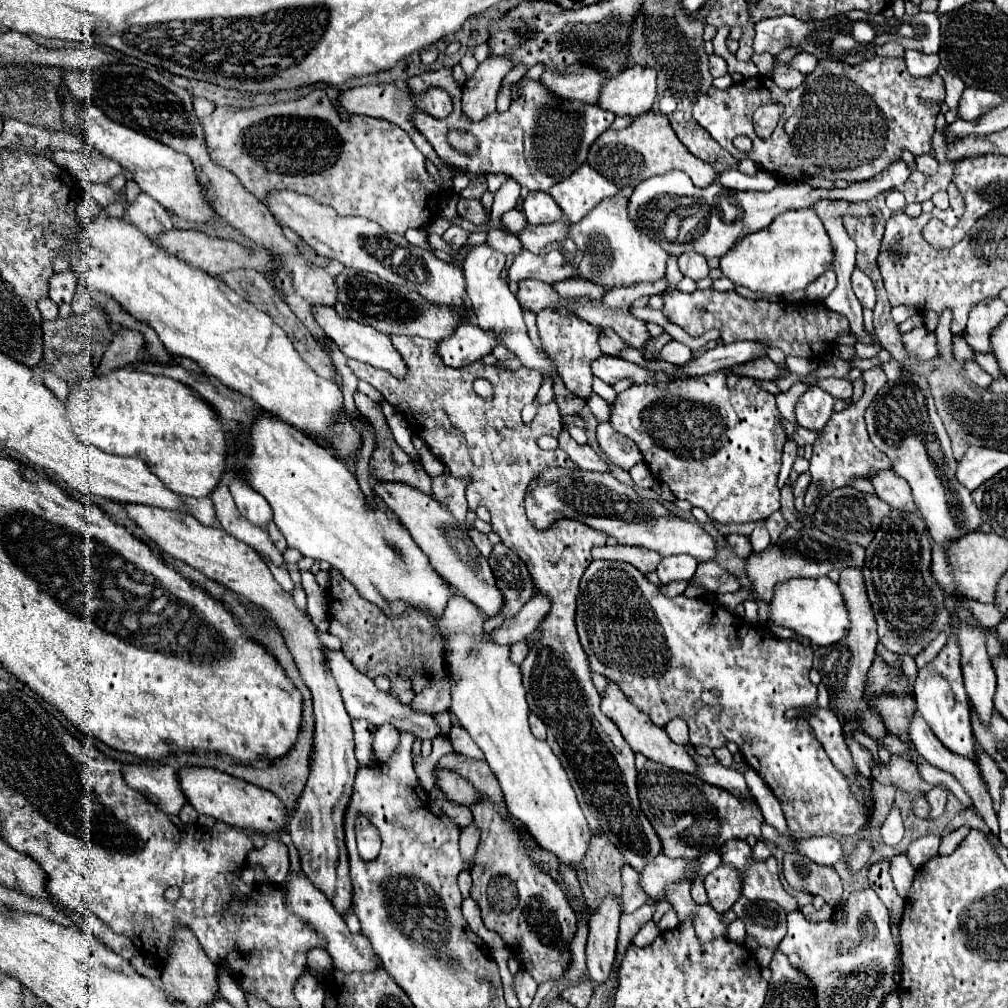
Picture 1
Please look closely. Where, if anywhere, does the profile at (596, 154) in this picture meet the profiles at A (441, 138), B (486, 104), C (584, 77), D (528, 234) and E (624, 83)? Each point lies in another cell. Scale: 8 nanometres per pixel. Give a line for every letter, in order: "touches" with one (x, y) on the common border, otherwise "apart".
A: touches (592, 143)
B: apart
C: apart
D: apart
E: touches (641, 114)

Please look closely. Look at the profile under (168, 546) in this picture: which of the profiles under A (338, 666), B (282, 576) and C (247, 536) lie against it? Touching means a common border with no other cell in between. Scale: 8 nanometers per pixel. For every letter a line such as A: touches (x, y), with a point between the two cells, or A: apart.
A: touches (336, 685)
B: touches (273, 575)
C: touches (239, 539)

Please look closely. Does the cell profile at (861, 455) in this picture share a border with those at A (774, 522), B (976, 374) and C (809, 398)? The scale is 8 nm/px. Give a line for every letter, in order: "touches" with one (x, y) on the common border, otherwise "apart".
A: apart
B: apart
C: touches (826, 421)

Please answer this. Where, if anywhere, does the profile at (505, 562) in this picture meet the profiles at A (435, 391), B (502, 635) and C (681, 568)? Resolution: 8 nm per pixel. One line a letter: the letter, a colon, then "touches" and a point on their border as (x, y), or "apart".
A: touches (524, 564)
B: touches (520, 609)
C: apart

